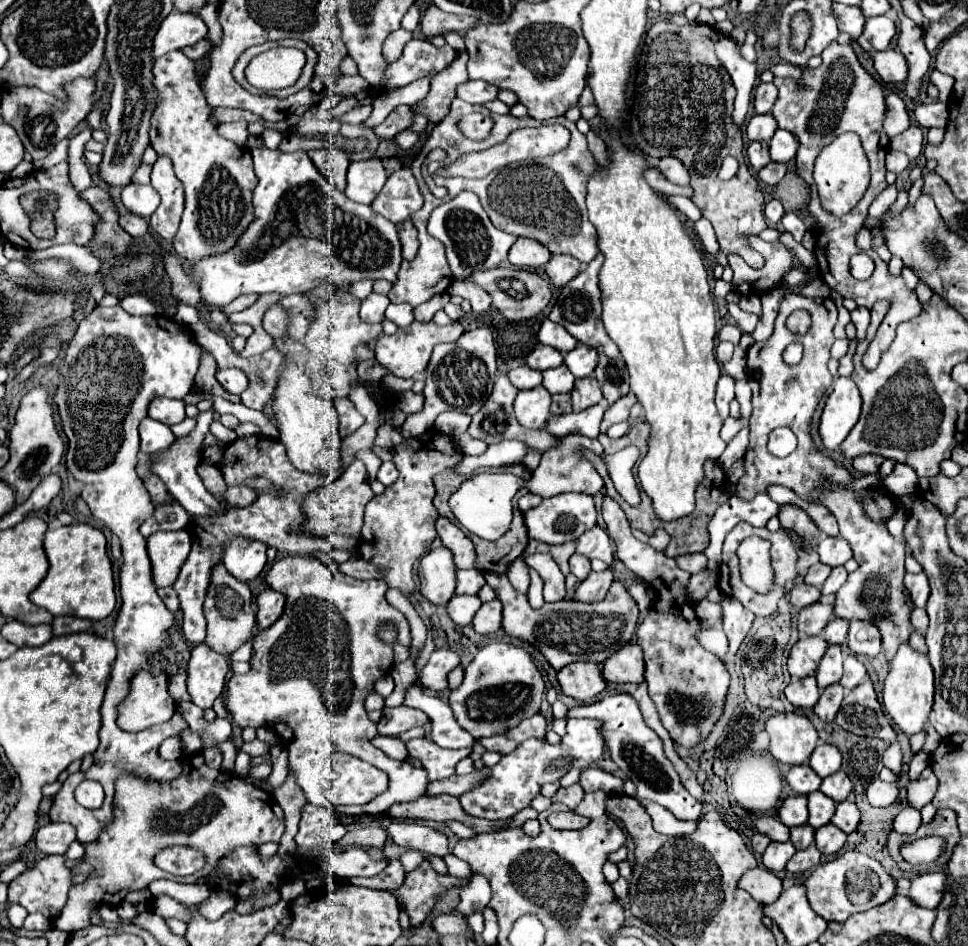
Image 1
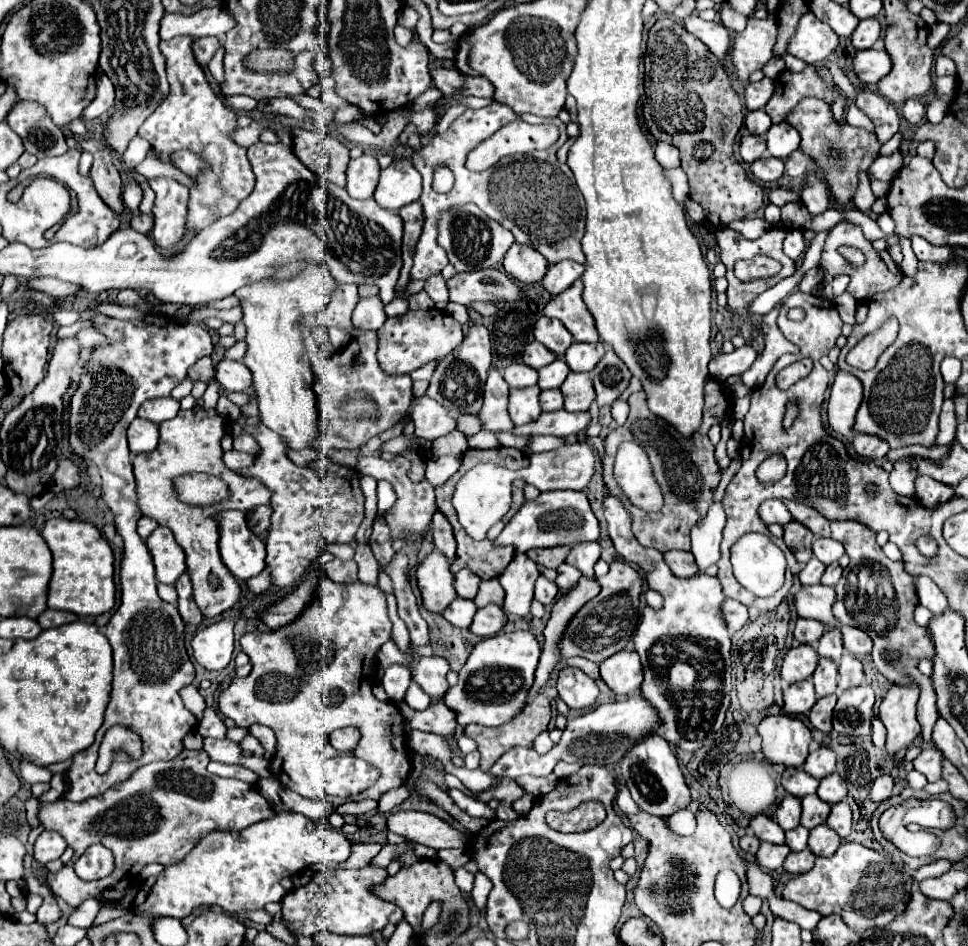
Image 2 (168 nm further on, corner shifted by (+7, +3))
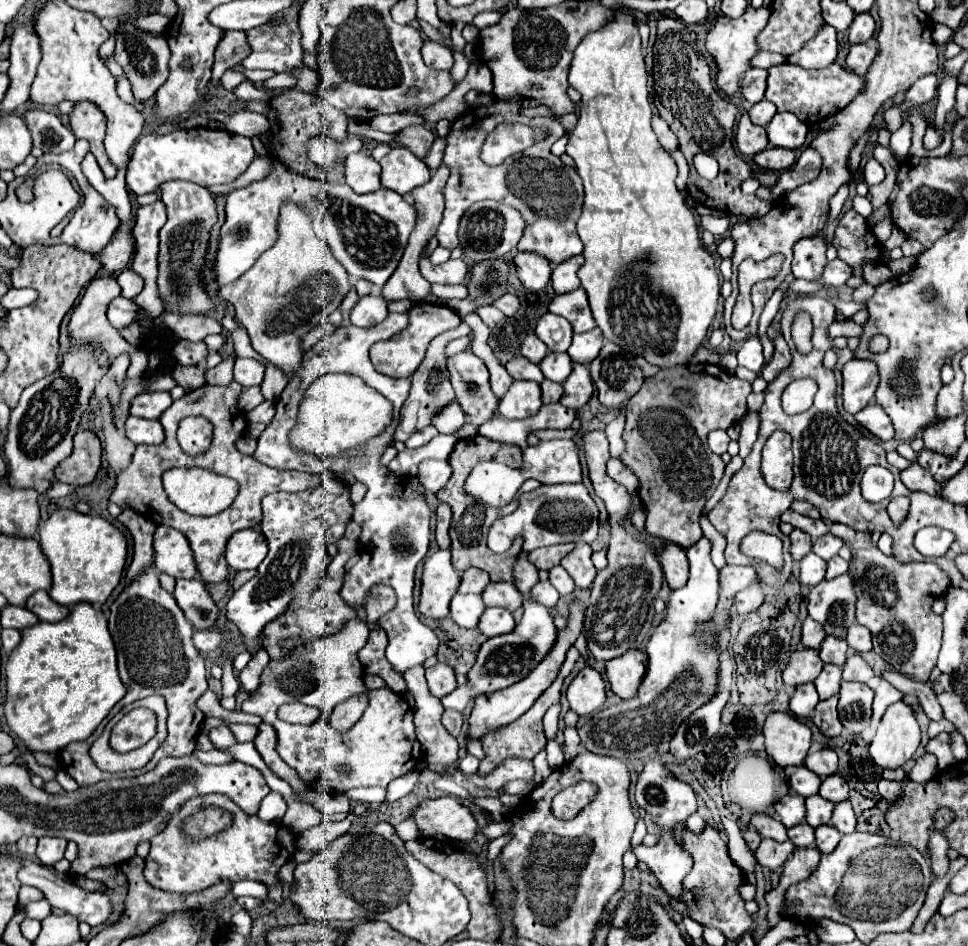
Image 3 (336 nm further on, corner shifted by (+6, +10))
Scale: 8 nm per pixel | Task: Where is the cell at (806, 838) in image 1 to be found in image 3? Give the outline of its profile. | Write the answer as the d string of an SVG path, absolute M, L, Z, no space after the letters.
M797 824L795 828L789 828L789 840L795 844L795 846L811 846L815 842L815 836L813 836L813 828L809 824Z

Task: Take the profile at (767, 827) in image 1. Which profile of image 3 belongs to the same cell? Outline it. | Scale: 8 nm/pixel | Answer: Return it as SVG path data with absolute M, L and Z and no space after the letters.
M755 814L751 818L751 824L757 828L757 832L763 838L773 838L773 840L779 840L779 842L785 842L787 840L787 828L777 818L773 818L773 816Z

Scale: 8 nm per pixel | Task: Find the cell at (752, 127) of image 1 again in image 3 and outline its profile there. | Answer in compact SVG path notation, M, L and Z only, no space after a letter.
M761 100L759 104L751 106L749 110L749 118L753 124L759 124L759 126L767 126L771 122L771 118L775 116L775 104L771 104L769 100Z

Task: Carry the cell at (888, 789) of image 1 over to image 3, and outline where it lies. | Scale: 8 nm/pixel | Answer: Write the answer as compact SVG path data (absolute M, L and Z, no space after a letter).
M881 778L879 780L879 796L885 798L889 804L893 804L903 792L903 784L899 780L887 780L887 778Z

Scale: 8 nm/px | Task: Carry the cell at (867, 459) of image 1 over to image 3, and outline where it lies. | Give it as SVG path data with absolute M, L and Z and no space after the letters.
M871 402L869 406L865 406L865 408L855 416L855 420L857 420L865 430L869 430L873 436L877 436L877 438L883 440L883 442L887 442L887 440L893 438L893 426L891 426L889 416L883 412L881 406L877 406L877 404L873 404L873 402Z

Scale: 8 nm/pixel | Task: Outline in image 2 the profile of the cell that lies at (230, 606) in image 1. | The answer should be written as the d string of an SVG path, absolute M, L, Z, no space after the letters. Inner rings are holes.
M200 407L188 411L180 409L174 419L160 423L158 447L150 453L138 453L132 461L138 507L142 515L152 517L158 521L158 525L166 525L168 529L172 529L176 541L182 545L186 553L188 573L194 583L194 599L204 617L220 615L224 609L232 607L240 597L238 581L230 575L228 567L222 563L218 553L220 531L214 515L222 513L224 509L236 509L248 513L250 509L268 505L272 495L272 491L266 485L262 485L258 479L244 477L222 463L224 451L220 447L220 441L224 435L226 435L226 421L222 415L216 413L216 409L208 409L208 411ZM194 471L210 473L224 479L232 491L230 503L220 503L216 509L188 509L184 503L178 503L178 497L174 497L172 479Z

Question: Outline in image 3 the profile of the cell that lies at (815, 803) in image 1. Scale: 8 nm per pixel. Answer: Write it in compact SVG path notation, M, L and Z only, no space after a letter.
M819 794L817 796L809 796L805 798L805 804L807 804L807 814L805 814L805 822L813 828L821 826L821 824L829 824L829 818L831 818L831 812L833 812L833 802L821 798Z

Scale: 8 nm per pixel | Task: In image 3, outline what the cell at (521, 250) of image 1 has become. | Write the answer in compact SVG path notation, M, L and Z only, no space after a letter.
M517 252L515 256L517 276L529 290L541 290L551 276L551 262L537 252Z

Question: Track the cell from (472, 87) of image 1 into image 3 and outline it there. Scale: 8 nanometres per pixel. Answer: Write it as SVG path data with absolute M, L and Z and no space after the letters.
M425 38L421 54L423 54L425 64L435 70L451 70L453 68L453 52L437 42L431 42L429 38Z

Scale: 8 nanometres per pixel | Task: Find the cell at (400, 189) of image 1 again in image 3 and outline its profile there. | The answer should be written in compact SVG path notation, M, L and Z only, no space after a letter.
M393 146L393 150L379 164L383 166L381 186L387 190L395 190L401 196L405 196L413 188L425 184L431 176L425 162L419 160L405 146Z

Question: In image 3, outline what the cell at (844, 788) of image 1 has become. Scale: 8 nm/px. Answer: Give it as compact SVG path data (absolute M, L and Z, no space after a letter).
M839 774L827 776L827 778L821 782L819 794L821 794L823 798L827 798L829 802L835 802L835 804L837 804L837 802L847 800L847 796L849 796L849 786L847 786L845 778L839 776Z

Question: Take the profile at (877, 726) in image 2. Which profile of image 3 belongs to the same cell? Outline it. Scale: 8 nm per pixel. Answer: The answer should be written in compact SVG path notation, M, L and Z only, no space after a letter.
M879 680L879 682L873 686L873 690L875 690L875 700L873 700L873 718L871 718L871 720L873 720L873 724L877 726L879 720L881 720L881 716L885 714L885 708L887 708L889 704L901 700L903 694L901 694L897 688L893 688L887 680Z

